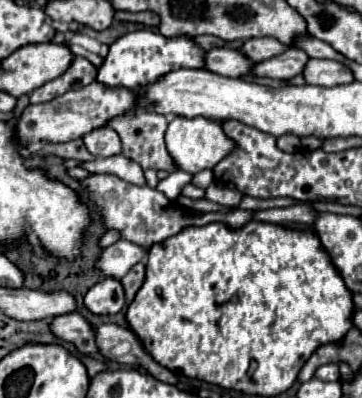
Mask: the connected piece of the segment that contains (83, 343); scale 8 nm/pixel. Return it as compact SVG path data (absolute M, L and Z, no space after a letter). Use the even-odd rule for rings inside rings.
M77 312L53 318L49 324L49 330L53 336L61 338L63 342L75 344L77 352L81 352L81 354L95 354L97 352L95 340L93 340L93 330L85 322L85 318Z

